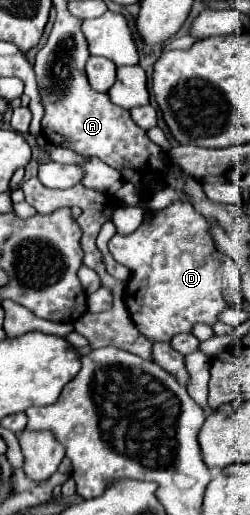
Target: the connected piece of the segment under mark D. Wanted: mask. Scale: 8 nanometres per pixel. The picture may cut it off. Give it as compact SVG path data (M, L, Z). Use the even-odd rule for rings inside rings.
M175 202L159 210L129 236L115 234L109 250L119 264L131 270L131 278L125 284L125 306L137 330L149 340L171 342L175 334L191 332L195 322L211 326L227 306L221 298L217 262L207 260L215 250L215 240L209 234L207 220L189 202Z

